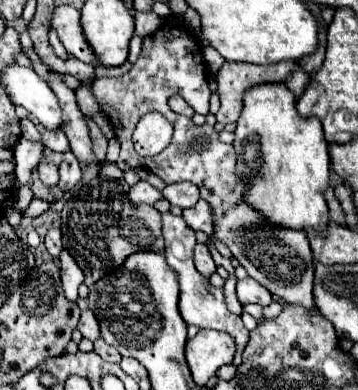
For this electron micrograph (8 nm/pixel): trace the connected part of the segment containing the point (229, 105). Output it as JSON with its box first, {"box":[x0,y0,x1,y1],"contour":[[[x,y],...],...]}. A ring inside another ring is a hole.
{"box":[217,61,295,125],"contour":[[[225,61],[217,71],[217,93],[221,107],[217,111],[217,121],[227,125],[235,123],[241,113],[241,97],[245,89],[259,83],[281,83],[295,69],[295,61],[279,61],[273,65],[249,65]]]}

